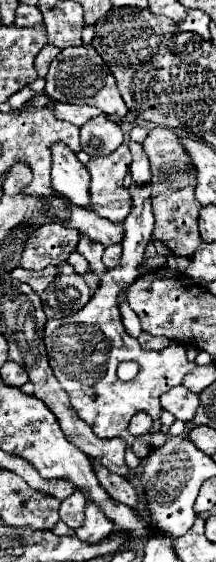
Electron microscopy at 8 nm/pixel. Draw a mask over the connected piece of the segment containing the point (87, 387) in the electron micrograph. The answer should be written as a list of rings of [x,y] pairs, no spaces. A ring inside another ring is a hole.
[[[130,141],[128,143],[132,151],[132,185],[130,195],[134,201],[132,213],[124,221],[124,253],[122,261],[106,271],[106,277],[102,277],[98,289],[94,291],[92,299],[74,315],[62,317],[62,319],[50,319],[44,329],[44,343],[48,349],[48,361],[50,367],[60,381],[62,389],[68,393],[70,403],[74,405],[74,411],[92,427],[92,431],[100,439],[112,439],[122,437],[126,443],[132,443],[134,437],[128,431],[130,419],[138,411],[146,411],[152,417],[152,431],[160,431],[160,393],[164,389],[170,389],[174,385],[180,385],[184,375],[190,373],[196,363],[190,363],[186,359],[186,347],[178,343],[170,343],[164,351],[148,353],[140,349],[138,341],[130,337],[122,325],[120,309],[118,309],[118,293],[126,291],[132,281],[140,277],[140,267],[146,263],[144,251],[152,237],[154,227],[154,215],[150,205],[150,165],[148,157],[140,143]],[[122,361],[136,361],[140,365],[140,371],[136,379],[132,381],[120,381],[116,375],[116,367]]]

